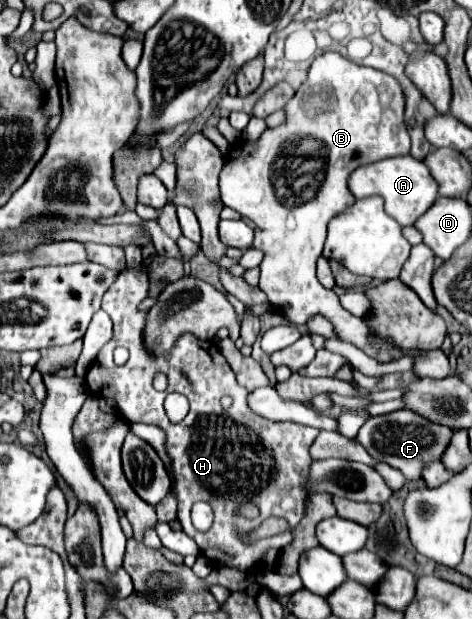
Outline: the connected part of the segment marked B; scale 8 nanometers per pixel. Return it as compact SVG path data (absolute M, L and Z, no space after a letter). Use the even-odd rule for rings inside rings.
M327 51L313 61L307 81L297 89L295 97L285 105L285 111L287 111L285 125L267 129L255 143L237 141L231 145L229 159L219 179L223 205L239 211L243 217L251 219L257 225L253 247L265 251L265 257L259 265L261 267L259 289L267 295L269 303L275 305L275 309L295 325L305 325L307 319L315 313L325 315L333 323L335 333L339 335L341 341L353 343L379 363L395 361L401 355L421 355L421 351L403 353L389 341L373 339L367 325L363 325L359 317L345 311L339 305L335 291L325 289L315 275L315 261L319 259L327 237L327 223L355 203L355 197L347 187L349 175L361 165L375 163L387 157L407 155L411 149L411 139L405 127L405 97L399 81L383 71L351 63L339 53Z

